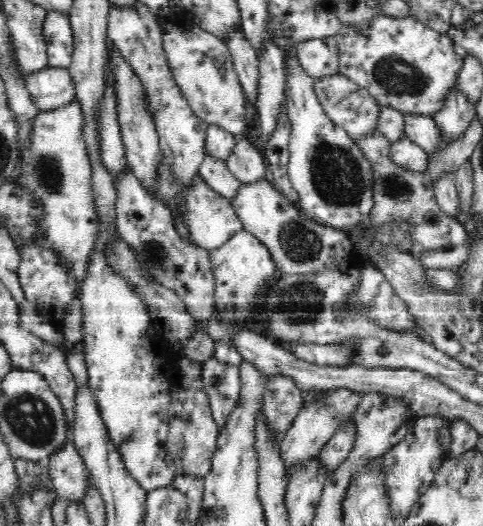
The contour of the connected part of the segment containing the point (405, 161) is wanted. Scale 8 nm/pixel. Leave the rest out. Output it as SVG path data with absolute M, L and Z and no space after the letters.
M409 139L401 140L389 148L388 159L403 172L422 174L427 170L430 157Z

